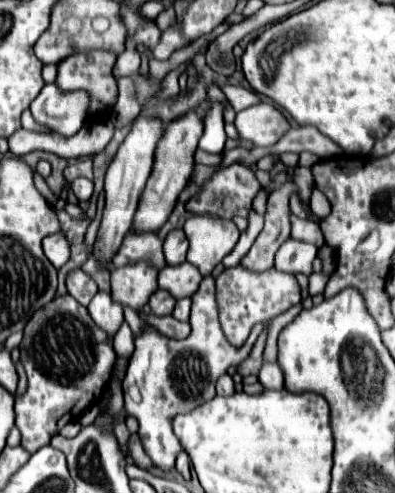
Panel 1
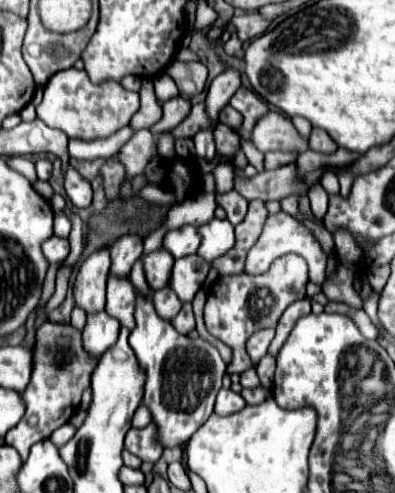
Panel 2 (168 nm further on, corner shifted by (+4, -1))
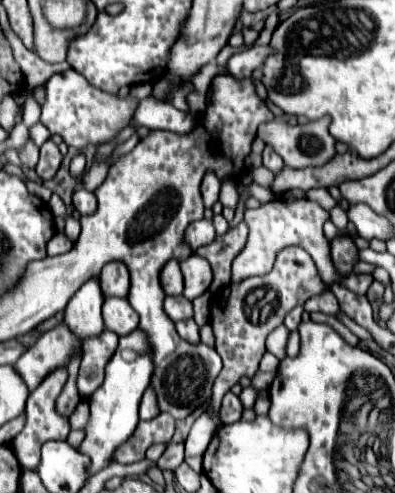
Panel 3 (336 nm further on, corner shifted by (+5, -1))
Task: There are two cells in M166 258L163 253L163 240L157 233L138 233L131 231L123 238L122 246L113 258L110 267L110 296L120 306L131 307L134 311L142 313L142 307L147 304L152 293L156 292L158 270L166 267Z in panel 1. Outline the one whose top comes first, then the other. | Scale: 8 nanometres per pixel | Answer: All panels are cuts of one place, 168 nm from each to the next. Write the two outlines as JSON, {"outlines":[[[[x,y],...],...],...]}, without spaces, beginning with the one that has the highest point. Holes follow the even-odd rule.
{"outlines":[[[[131,231],[123,238],[122,246],[113,258],[113,268],[123,267],[138,261],[152,263],[157,270],[166,267],[166,258],[163,253],[163,240],[157,233],[138,233]]],[[[138,261],[123,267],[110,267],[110,296],[120,306],[142,313],[152,293],[156,292],[158,270],[152,263]]]]}

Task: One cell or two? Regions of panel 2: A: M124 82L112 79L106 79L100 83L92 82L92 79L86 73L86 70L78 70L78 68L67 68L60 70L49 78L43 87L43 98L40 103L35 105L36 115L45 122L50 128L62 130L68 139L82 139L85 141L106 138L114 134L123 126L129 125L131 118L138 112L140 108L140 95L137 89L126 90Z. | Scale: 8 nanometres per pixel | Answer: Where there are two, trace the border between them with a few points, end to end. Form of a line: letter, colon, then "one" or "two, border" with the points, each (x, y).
A: one

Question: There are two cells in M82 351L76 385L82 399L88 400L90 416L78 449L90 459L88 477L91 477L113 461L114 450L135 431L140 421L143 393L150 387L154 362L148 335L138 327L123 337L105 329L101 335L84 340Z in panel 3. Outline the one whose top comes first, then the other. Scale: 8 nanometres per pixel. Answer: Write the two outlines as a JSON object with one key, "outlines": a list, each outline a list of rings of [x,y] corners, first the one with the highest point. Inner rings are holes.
{"outlines":[[[[136,328],[131,334],[120,337],[117,351],[107,363],[104,382],[88,398],[90,416],[83,431],[83,442],[78,446],[81,454],[90,459],[88,477],[91,477],[113,461],[113,452],[125,442],[137,427],[143,393],[150,387],[154,371],[153,352],[148,335]]],[[[109,330],[94,338],[82,342],[77,388],[82,399],[93,395],[104,382],[107,363],[117,351],[119,336]]]]}

